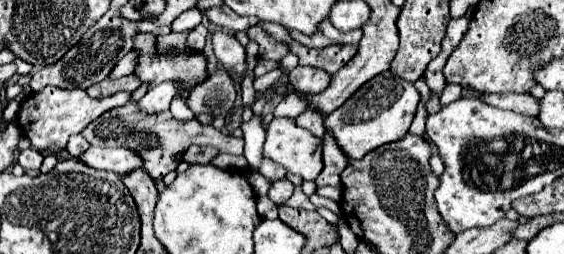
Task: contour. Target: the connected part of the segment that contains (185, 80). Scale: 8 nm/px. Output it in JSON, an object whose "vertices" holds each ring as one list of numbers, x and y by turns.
{"vertices":[[139,33,139,35,133,37,133,51,137,51,137,65,135,65,133,73,141,79,143,85,155,87,157,83,163,83,163,81,175,81,179,91,189,93,195,85,203,83,209,77,207,57,205,57,203,51,191,51,191,49,177,51,177,49,171,49,169,53,161,55,159,45,157,45,157,37,149,35,149,33]]}

